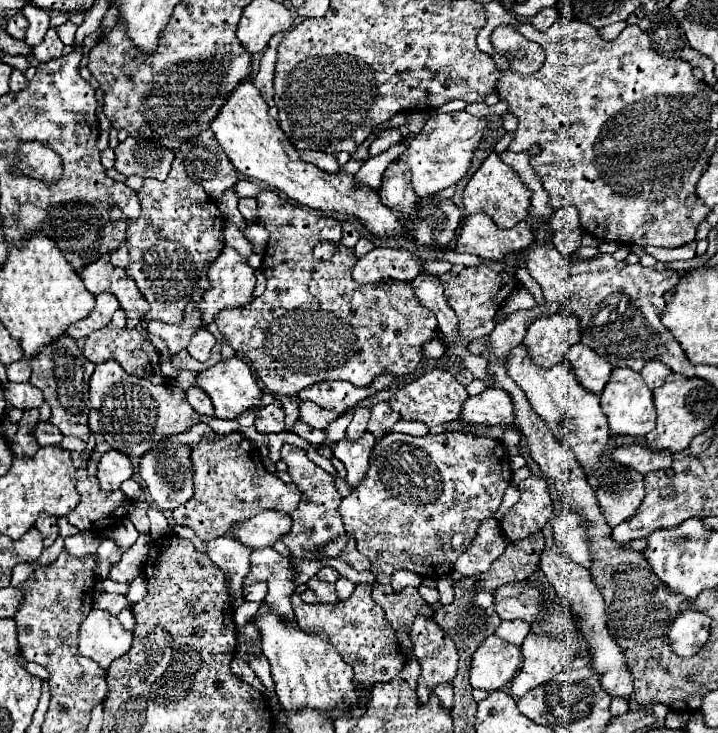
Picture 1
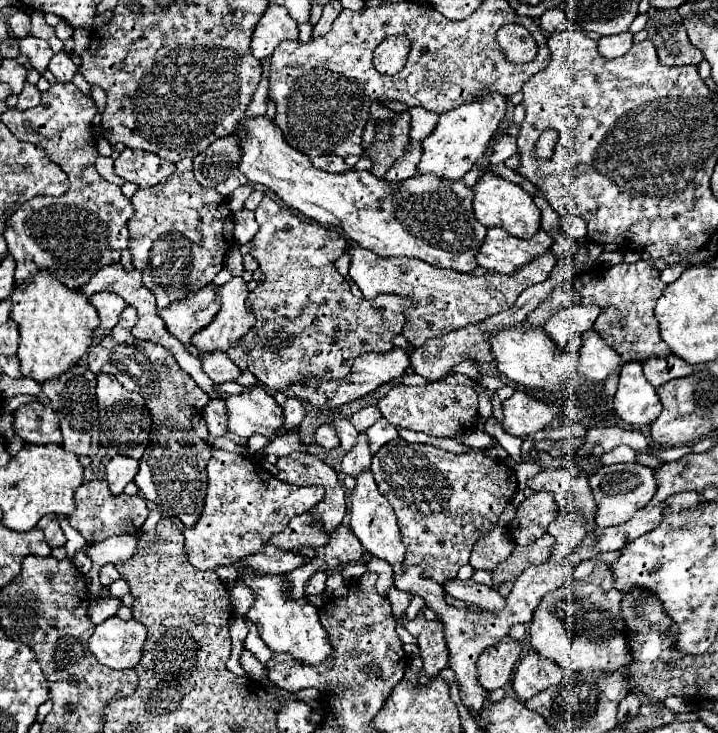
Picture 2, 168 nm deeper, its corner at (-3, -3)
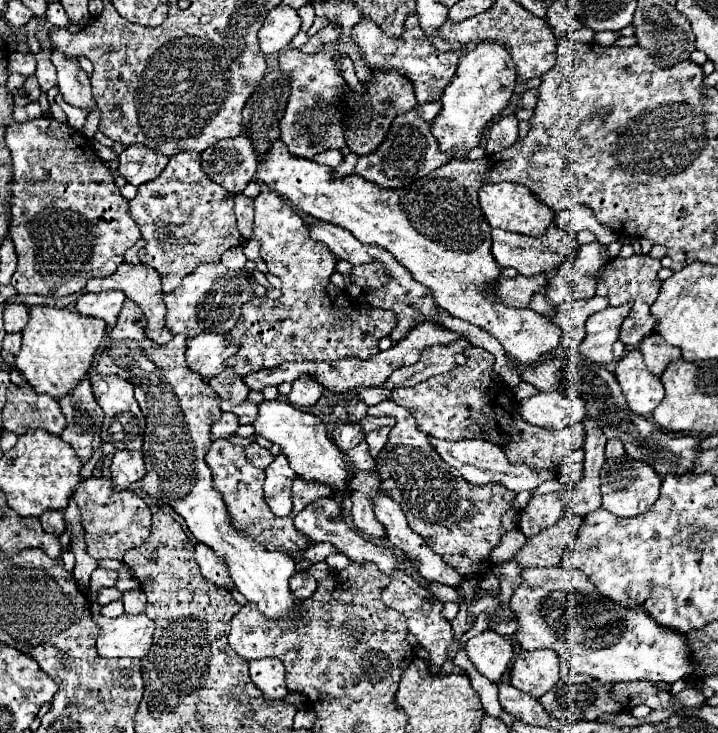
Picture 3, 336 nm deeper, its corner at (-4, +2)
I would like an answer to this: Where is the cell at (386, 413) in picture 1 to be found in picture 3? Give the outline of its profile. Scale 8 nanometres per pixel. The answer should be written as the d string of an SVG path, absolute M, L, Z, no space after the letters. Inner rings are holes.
M382 426L382 428L372 430L372 432L366 434L366 442L368 442L370 454L372 454L374 458L376 458L378 452L384 448L384 444L386 444L386 440L388 440L388 432L390 432L390 428L388 428L388 426Z

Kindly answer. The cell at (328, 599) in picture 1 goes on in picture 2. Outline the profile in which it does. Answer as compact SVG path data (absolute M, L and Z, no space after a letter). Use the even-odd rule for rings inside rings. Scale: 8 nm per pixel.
M315 573L315 577L311 577L311 581L307 581L307 589L305 593L307 595L321 595L325 591L325 581L327 581L327 575L325 573Z

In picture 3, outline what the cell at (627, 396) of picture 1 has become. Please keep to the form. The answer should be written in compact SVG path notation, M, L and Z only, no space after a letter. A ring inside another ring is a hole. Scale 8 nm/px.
M636 348L626 352L626 356L616 364L616 378L634 414L650 414L664 398L662 382L646 372L642 356Z

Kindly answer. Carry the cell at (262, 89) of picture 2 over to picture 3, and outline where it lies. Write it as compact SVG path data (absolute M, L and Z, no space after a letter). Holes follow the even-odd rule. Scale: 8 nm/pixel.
M246 134L220 140L202 152L202 172L224 186L230 194L240 194L258 168L258 156Z

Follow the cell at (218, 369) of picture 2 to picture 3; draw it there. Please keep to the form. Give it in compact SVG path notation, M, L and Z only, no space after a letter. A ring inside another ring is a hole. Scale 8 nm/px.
M226 366L222 374L212 376L212 378L208 380L208 384L210 384L210 388L212 388L218 396L230 398L234 404L244 402L246 396L248 396L248 392L250 392L248 386L244 384L244 380L234 374L232 366Z

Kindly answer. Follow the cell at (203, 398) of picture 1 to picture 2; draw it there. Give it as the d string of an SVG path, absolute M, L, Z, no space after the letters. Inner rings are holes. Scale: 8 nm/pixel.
M211 399L209 405L203 409L203 419L207 423L209 435L221 437L227 433L227 411L223 407L223 401Z

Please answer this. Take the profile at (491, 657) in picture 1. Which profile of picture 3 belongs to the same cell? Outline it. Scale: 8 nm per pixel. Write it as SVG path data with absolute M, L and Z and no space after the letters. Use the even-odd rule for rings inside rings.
M486 630L466 642L466 654L482 676L498 684L514 656L512 638Z

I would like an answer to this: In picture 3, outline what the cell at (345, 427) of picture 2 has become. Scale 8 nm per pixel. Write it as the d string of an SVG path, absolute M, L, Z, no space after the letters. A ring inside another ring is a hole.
M362 440L356 448L348 450L346 456L348 456L348 460L350 460L350 464L352 464L354 468L360 468L360 470L376 470L376 468L374 468L374 458L372 458L370 452L368 452L366 440Z

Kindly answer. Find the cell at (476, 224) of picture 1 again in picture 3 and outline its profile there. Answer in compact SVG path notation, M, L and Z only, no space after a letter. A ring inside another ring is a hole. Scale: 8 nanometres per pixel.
M550 224L548 230L546 230L546 234L540 236L540 238L506 232L506 230L500 230L500 228L492 230L492 256L494 256L494 260L502 268L504 266L514 268L522 276L534 276L534 274L558 268L560 264L564 264L564 260L572 260L572 256L576 254L576 248L578 248L576 236L560 230L554 224Z

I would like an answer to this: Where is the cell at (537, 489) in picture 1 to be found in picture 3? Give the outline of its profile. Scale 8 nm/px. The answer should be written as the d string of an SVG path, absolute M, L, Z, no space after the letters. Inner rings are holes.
M542 494L530 498L526 508L520 512L520 530L526 538L536 536L540 530L556 524L564 514L564 504L560 504L558 494Z

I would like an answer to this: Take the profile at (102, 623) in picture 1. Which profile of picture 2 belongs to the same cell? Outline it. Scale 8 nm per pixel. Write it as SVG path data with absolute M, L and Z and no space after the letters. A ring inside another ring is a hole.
M111 617L95 627L95 633L89 637L89 651L111 669L129 669L135 667L143 655L143 643L147 639L147 629L143 623L131 619L123 621L119 617Z

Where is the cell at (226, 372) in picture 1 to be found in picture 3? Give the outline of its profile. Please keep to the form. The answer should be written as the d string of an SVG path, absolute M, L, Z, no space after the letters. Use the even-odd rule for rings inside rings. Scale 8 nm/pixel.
M262 400L258 404L258 416L252 422L252 428L258 436L264 436L266 440L280 446L282 454L288 458L292 470L298 476L302 476L306 480L326 482L334 490L346 488L346 480L348 480L350 472L346 470L342 452L332 444L332 440L326 432L326 426L320 422L320 418L316 418L308 412L302 412L282 400Z

